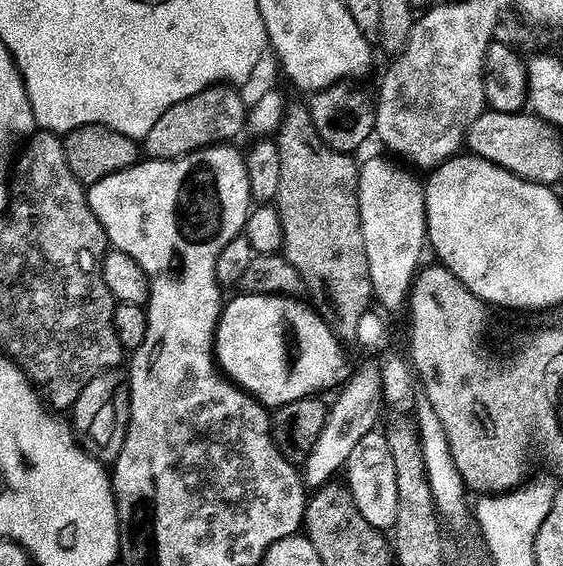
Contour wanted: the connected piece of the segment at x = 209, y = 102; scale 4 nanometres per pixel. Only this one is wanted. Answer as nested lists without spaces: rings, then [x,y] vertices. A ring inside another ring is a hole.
[[[216,84],[209,86],[197,95],[189,96],[185,100],[172,104],[155,121],[151,130],[143,139],[143,150],[149,158],[182,158],[191,152],[201,150],[204,146],[215,146],[218,144],[229,144],[234,141],[233,137],[247,126],[247,102],[241,99],[242,92],[229,84]]]

